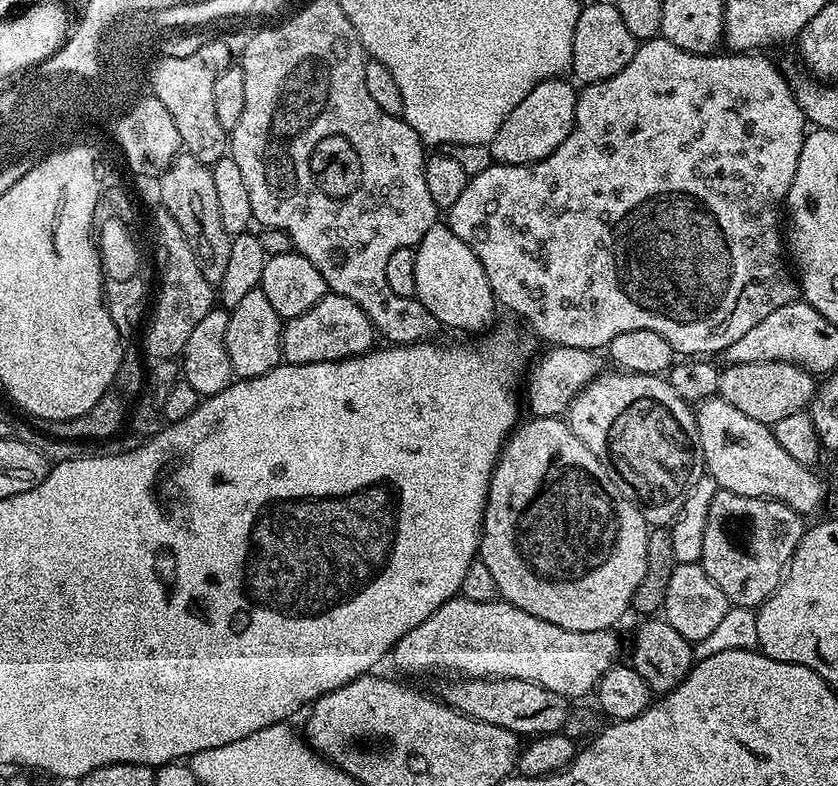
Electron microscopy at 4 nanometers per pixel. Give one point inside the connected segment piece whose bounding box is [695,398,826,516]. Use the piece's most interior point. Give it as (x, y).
(743, 456)

